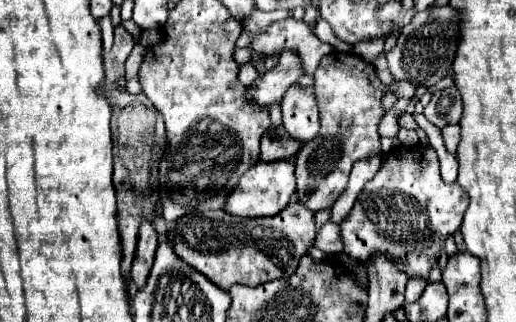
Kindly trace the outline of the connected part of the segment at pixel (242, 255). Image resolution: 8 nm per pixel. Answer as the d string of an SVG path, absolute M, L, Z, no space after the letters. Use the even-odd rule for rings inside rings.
M291 202L275 216L267 218L237 218L225 210L207 210L201 214L201 236L181 238L175 242L175 254L209 278L221 290L233 284L259 286L267 280L289 278L295 272L299 258L313 246L315 212L299 202Z

